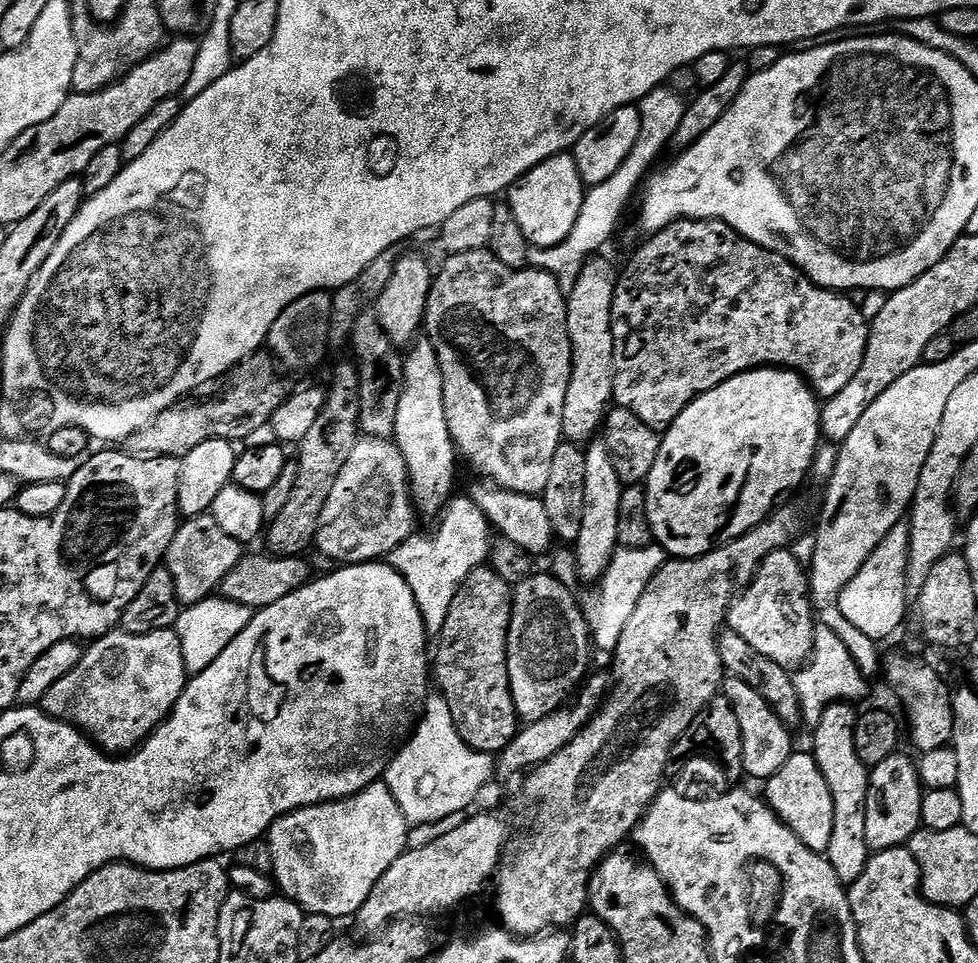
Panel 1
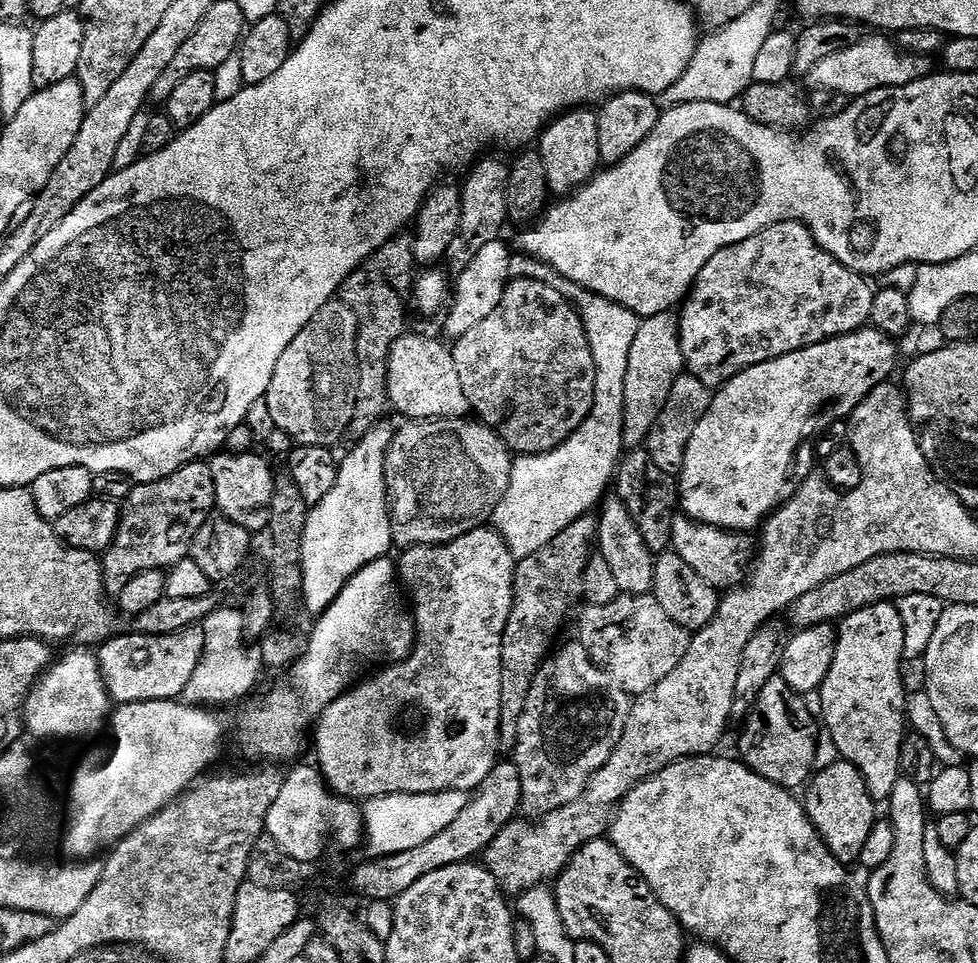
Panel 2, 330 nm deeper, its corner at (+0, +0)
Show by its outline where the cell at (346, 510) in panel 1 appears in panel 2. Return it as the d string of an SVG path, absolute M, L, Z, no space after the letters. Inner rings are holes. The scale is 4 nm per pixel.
M472 418L417 420L397 427L386 454L384 479L388 487L388 512L392 515L393 545L407 550L449 544L462 538L462 534L485 527L510 482L514 456L508 450L496 453L499 448L499 434ZM464 432L472 432L476 443L472 456L463 444ZM496 463L500 463L500 468L492 465Z

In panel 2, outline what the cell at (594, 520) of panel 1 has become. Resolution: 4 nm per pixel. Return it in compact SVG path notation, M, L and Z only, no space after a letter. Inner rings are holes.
M675 311L645 316L630 350L630 367L626 370L626 402L624 403L624 446L639 449L647 441L674 382L685 371L684 355L680 345L680 322Z

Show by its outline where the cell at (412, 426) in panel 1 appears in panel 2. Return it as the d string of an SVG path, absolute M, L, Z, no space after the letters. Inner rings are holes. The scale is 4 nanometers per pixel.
M488 154L477 159L467 172L468 177L460 188L460 217L456 237L450 242L446 253L446 264L449 264L456 274L466 270L466 266L470 266L474 254L478 254L478 250L482 250L486 242L494 242L501 235L500 227L503 226L504 220L509 219L506 202L508 164L505 161L495 160L492 154Z

